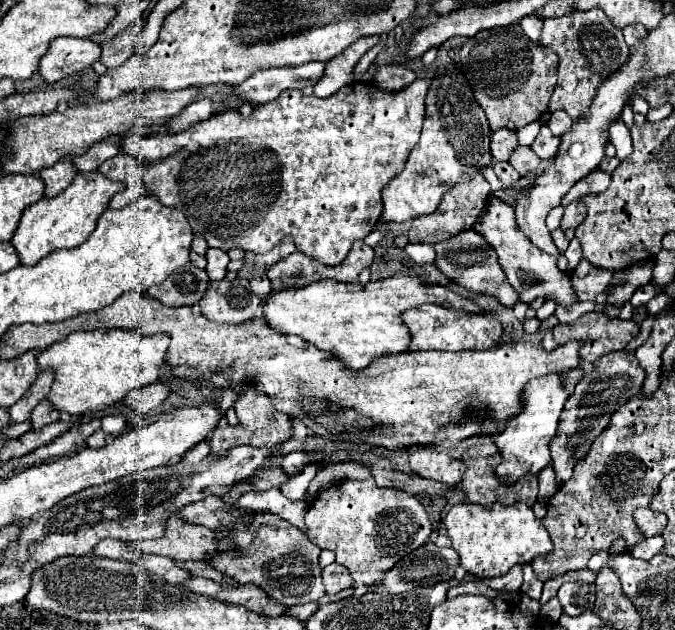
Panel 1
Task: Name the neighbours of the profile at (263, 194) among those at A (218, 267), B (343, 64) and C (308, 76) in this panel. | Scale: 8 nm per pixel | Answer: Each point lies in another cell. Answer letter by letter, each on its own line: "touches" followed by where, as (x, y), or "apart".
A: touches (218, 248)
B: touches (334, 93)
C: touches (278, 95)

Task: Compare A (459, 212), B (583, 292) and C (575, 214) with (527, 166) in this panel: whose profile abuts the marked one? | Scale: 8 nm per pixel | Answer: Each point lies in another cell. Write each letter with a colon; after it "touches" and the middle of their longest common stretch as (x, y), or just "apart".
A: apart
B: apart
C: apart

